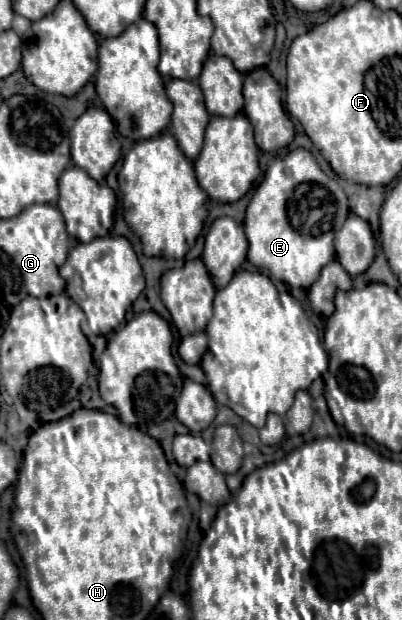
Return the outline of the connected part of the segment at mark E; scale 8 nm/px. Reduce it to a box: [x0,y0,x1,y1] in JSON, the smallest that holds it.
[244,148,346,288]

